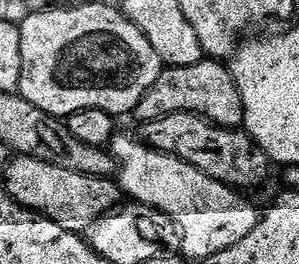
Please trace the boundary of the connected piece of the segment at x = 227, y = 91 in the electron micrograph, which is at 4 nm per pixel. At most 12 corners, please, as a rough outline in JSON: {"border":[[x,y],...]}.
{"border":[[224,62],[165,67],[131,112],[138,124],[191,113],[240,128]]}

